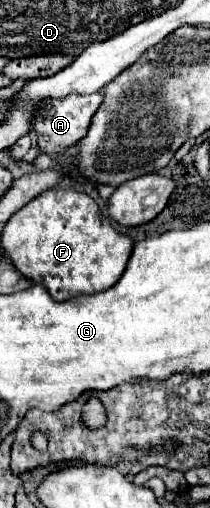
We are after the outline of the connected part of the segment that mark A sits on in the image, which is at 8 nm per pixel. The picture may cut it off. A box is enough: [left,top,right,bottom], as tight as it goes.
[33,92,103,154]

